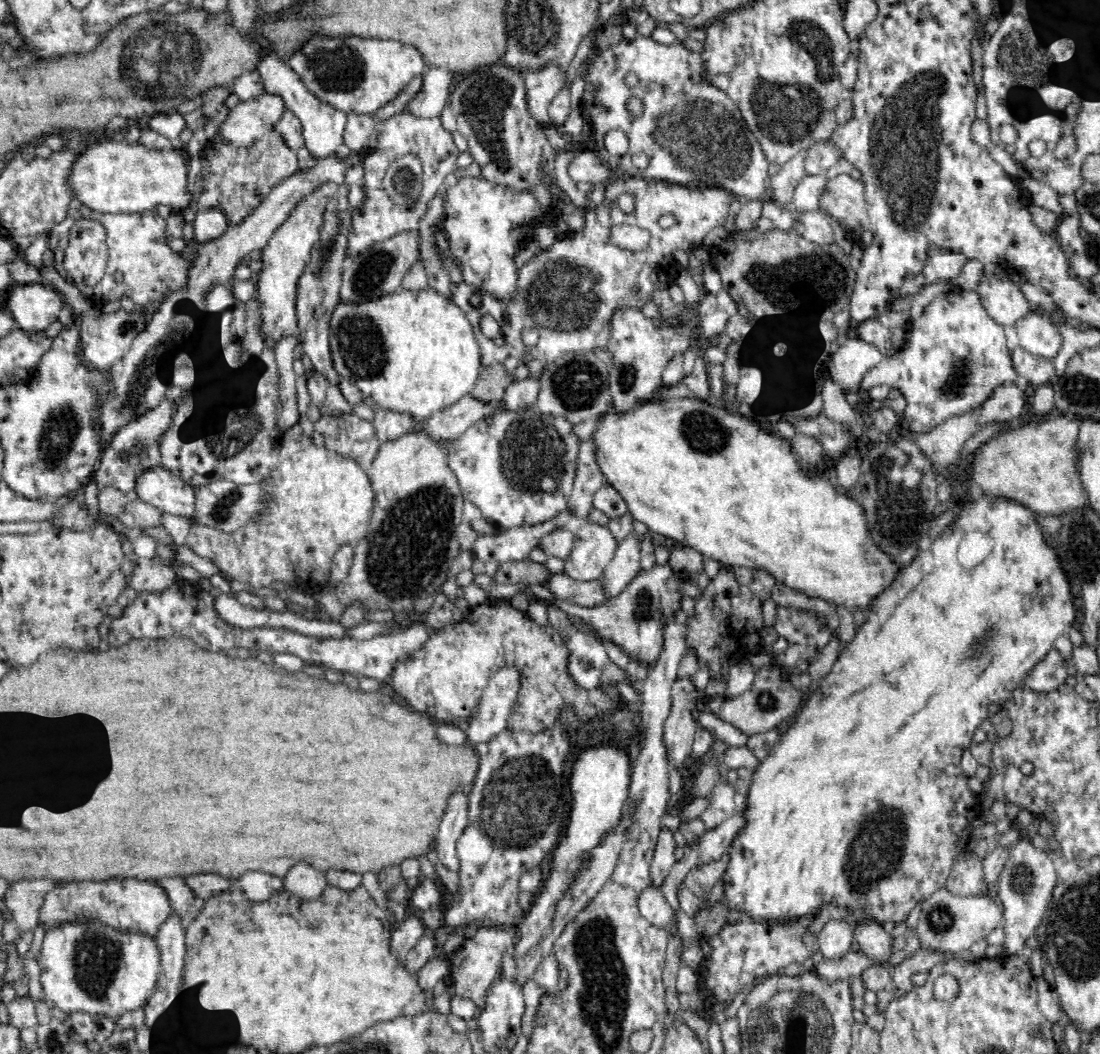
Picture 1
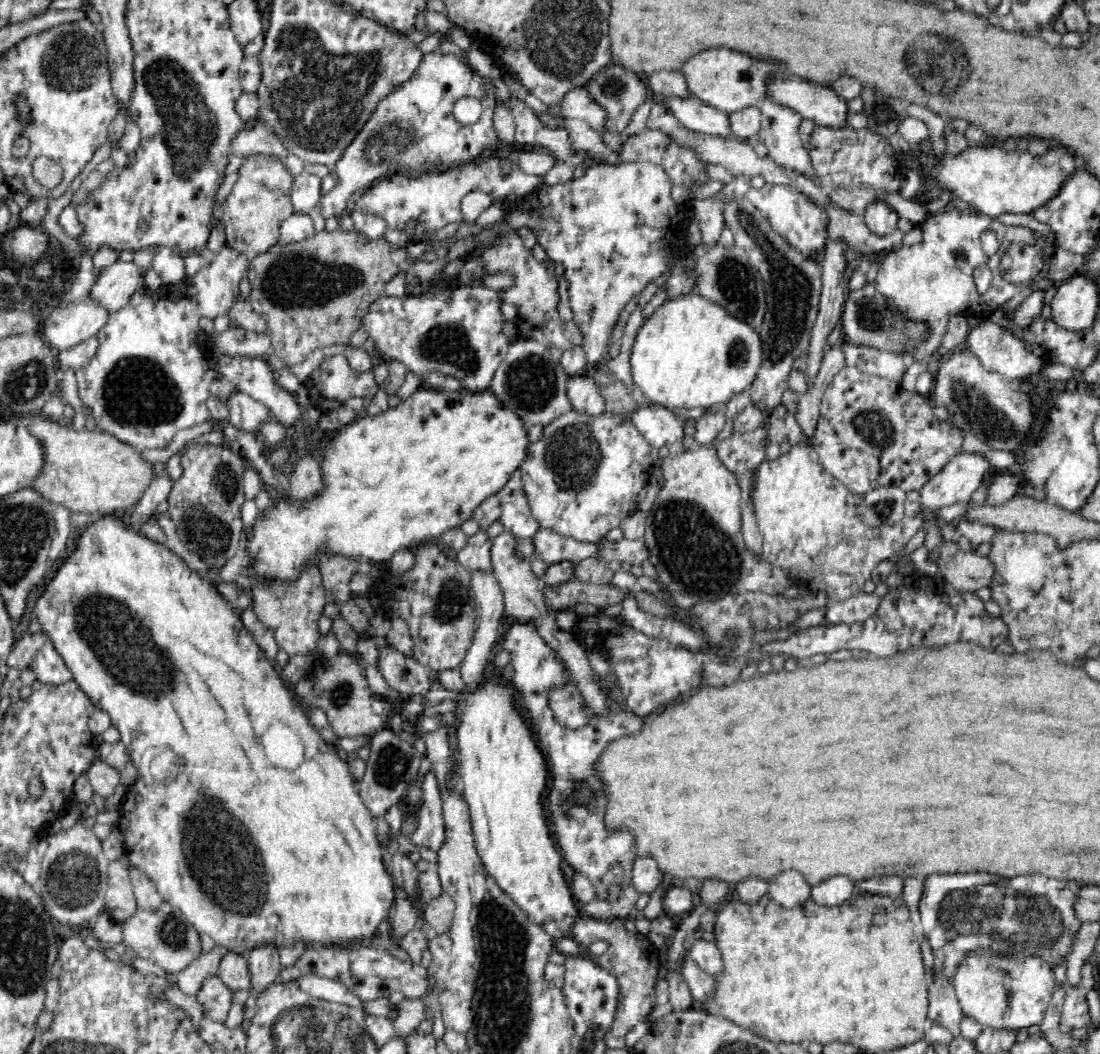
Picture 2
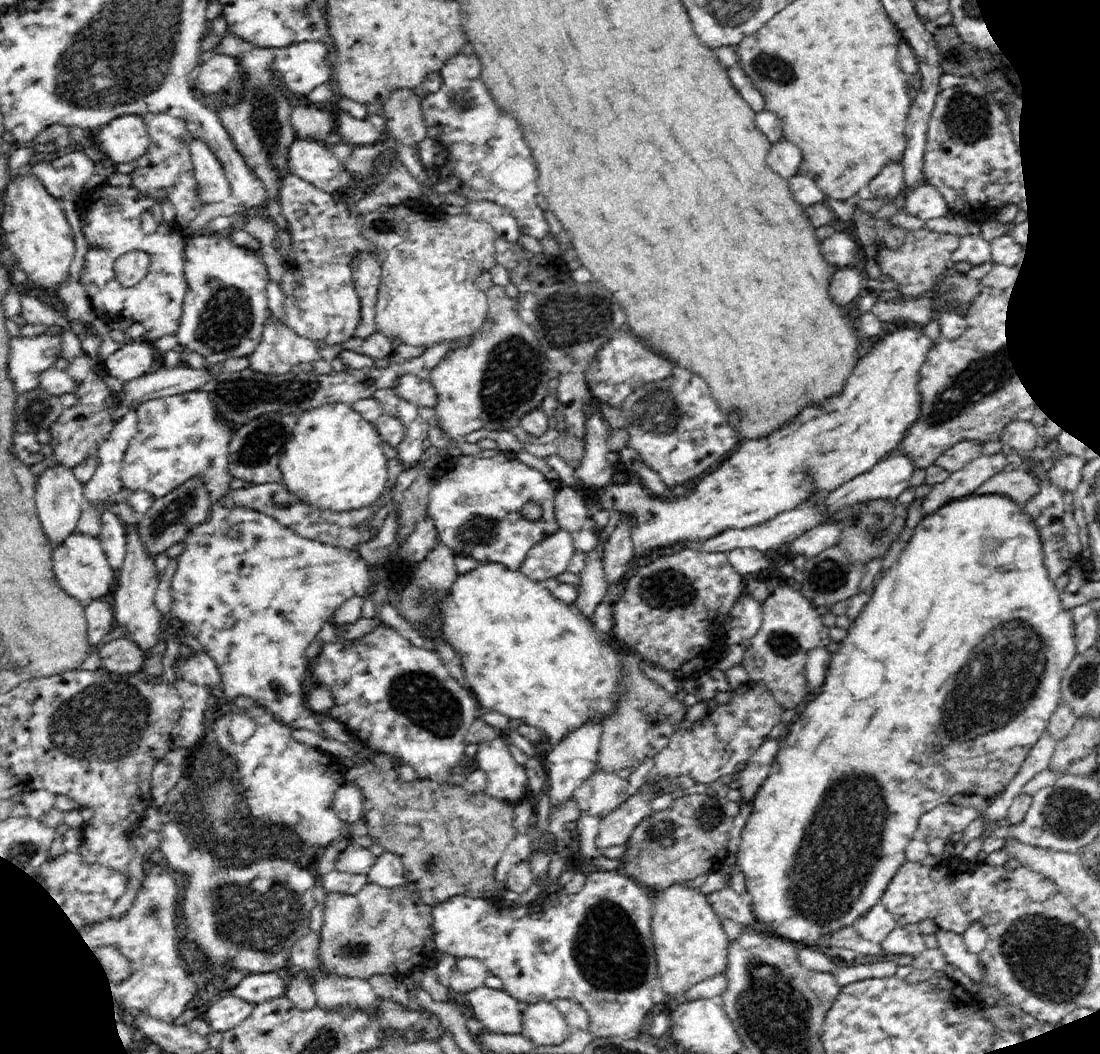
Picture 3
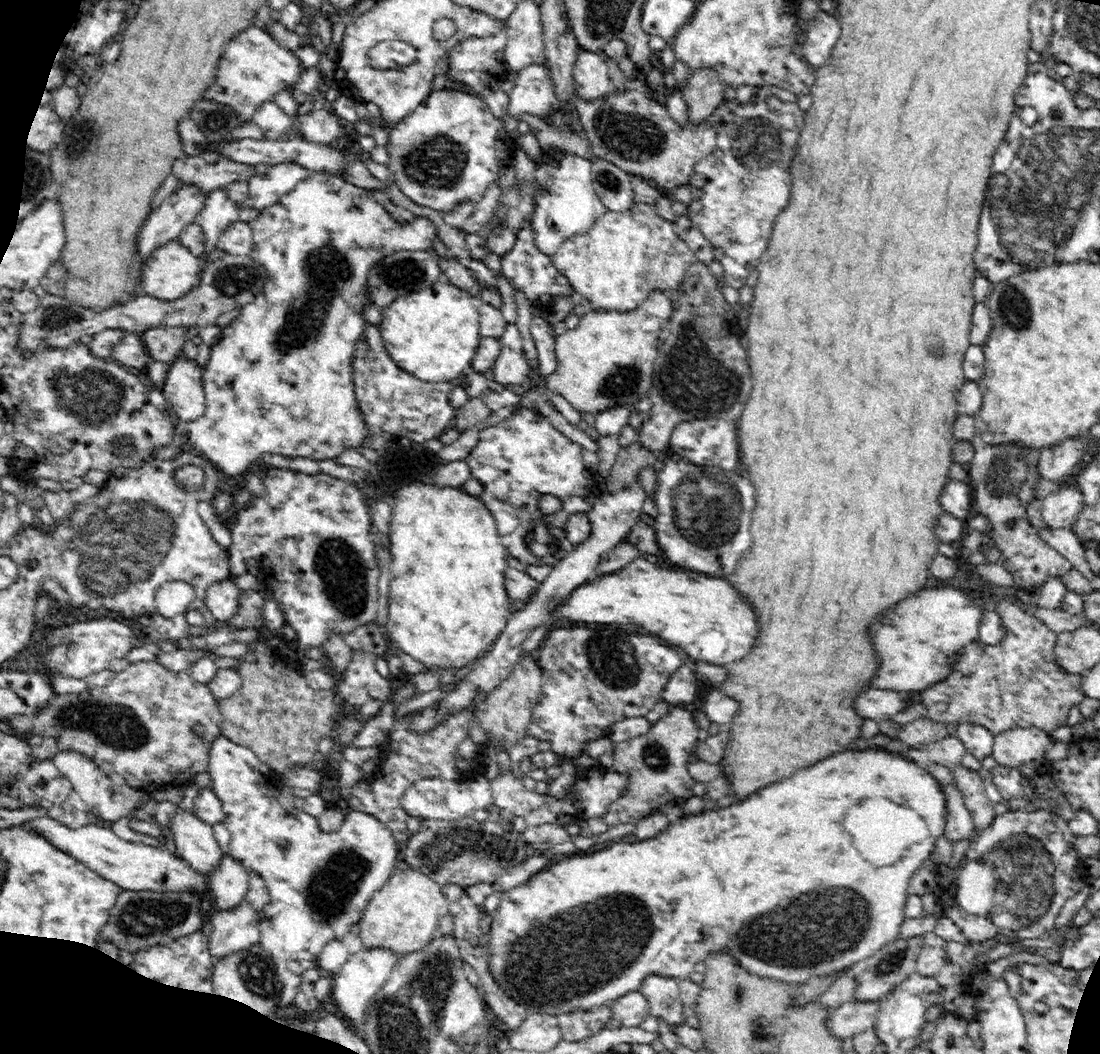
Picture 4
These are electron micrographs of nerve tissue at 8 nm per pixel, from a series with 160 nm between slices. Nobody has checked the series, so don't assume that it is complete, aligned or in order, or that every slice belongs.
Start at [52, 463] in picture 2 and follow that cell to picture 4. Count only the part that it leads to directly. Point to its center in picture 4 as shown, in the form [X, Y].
[403, 917]

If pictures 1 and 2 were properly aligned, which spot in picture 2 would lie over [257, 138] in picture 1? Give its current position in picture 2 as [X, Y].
[842, 138]

